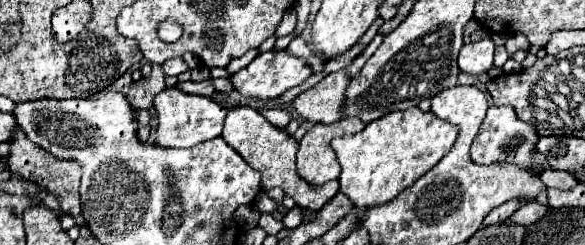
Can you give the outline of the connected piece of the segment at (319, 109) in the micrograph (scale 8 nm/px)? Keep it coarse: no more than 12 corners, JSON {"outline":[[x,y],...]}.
{"outline":[[384,35],[346,67],[292,99],[298,117],[312,123],[340,119],[346,83],[380,47]]}

